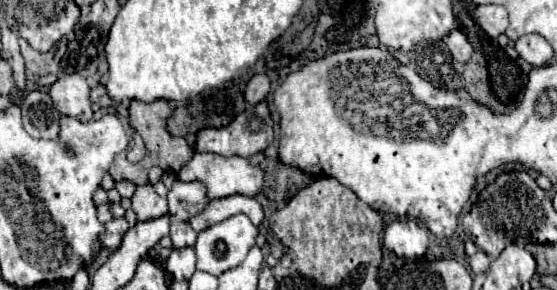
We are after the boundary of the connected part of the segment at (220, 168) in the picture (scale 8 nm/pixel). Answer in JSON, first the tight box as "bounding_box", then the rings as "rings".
{"bounding_box":[176,152,266,198],"rings":[[[196,152],[192,156],[192,160],[188,160],[178,172],[176,172],[178,180],[182,182],[192,182],[192,180],[200,180],[208,186],[208,198],[224,198],[224,196],[232,196],[232,194],[246,194],[246,196],[256,196],[264,190],[264,182],[266,182],[266,172],[260,166],[250,164],[248,158],[240,158],[240,156],[220,156],[220,154],[210,154],[210,152]]]}

